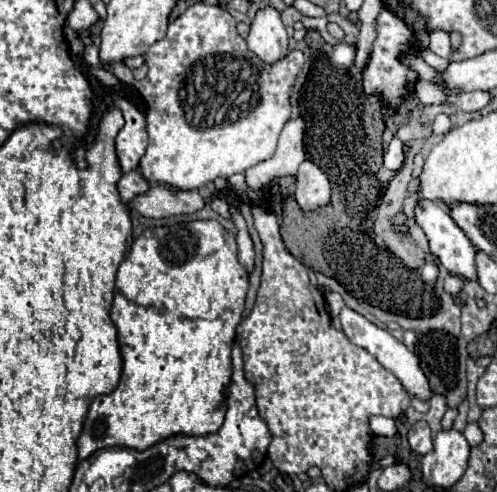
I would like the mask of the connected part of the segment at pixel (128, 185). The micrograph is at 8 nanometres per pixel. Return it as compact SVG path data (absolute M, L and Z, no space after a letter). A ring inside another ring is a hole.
M132 170L132 172L122 174L122 178L116 182L116 186L118 186L118 192L120 192L122 202L130 202L140 192L146 192L150 184L144 180L144 176L140 172Z

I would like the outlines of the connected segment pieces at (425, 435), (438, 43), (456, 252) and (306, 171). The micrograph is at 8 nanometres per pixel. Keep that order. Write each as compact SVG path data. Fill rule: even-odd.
M426 422L414 424L414 428L408 432L408 442L410 442L412 450L418 452L420 456L432 452L432 436L430 436L428 424Z
M432 32L430 34L430 48L438 54L448 58L450 56L450 38L444 32Z
M420 200L416 204L416 208L414 208L414 218L416 218L416 224L424 230L426 238L428 238L430 252L444 264L444 268L450 274L458 274L458 276L462 276L466 280L476 280L476 264L474 264L476 248L472 246L472 242L468 240L468 236L456 226L456 222L448 214L446 206L442 202Z
M304 160L296 174L296 192L294 198L304 212L314 212L330 204L332 186L328 176L310 160Z

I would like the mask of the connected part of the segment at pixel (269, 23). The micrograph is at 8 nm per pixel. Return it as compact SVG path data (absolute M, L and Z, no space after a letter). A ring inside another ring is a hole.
M264 6L256 12L246 40L248 48L268 64L288 54L288 34L280 20L280 12L272 6Z

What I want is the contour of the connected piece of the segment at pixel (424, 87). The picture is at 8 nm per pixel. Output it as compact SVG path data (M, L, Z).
M424 80L414 82L414 92L416 92L418 100L424 104L442 104L446 98L438 86L432 86L430 82L424 82Z

